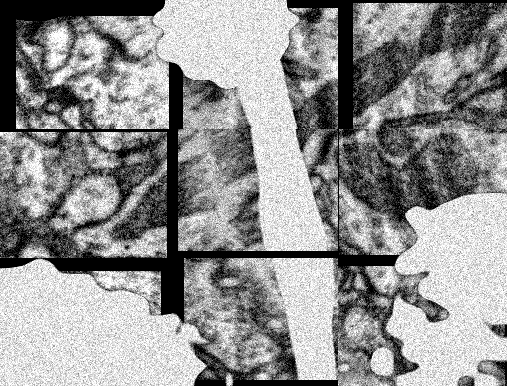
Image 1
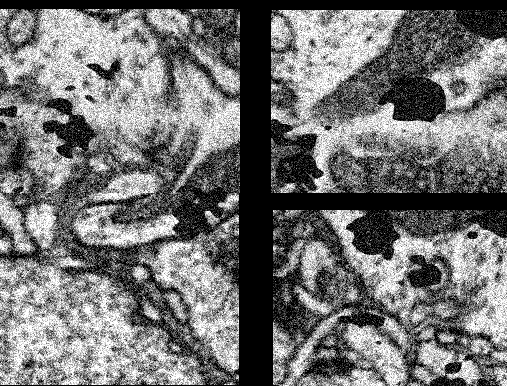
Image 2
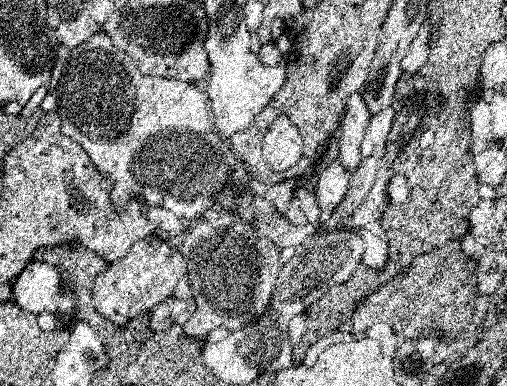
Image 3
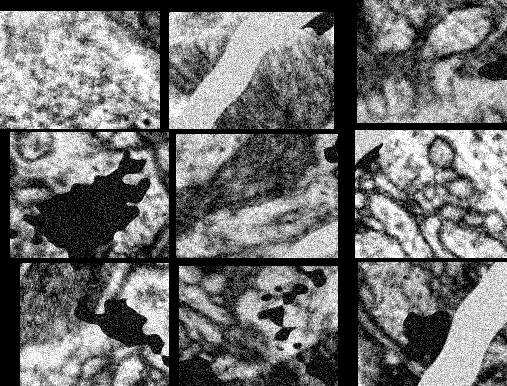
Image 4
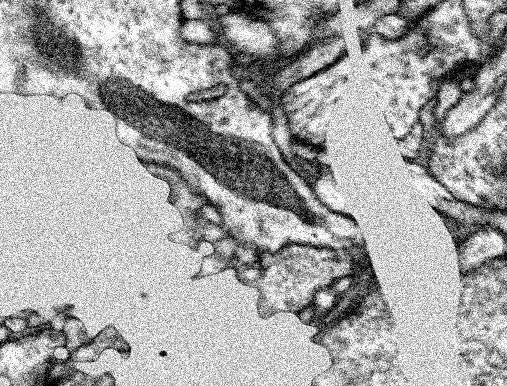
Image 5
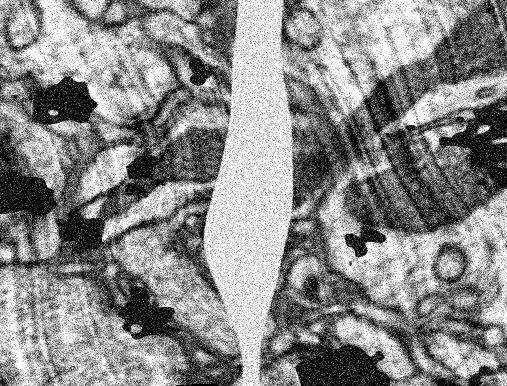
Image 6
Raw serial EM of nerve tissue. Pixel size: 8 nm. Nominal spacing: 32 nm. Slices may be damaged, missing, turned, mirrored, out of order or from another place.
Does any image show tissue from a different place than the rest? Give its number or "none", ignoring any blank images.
3

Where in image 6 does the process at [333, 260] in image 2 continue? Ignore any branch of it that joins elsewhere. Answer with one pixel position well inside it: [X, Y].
[307, 272]

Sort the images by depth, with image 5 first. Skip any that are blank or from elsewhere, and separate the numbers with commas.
5, 1, 4, 6, 2

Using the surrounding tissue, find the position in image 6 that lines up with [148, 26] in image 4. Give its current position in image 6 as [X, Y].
[123, 289]

